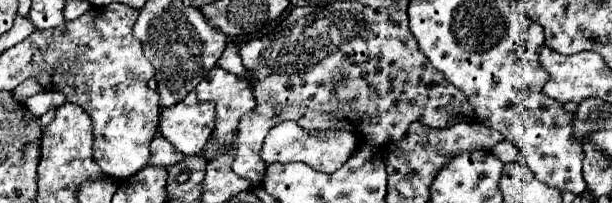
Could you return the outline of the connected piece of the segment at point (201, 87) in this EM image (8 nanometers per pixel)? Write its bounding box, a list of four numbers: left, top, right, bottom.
[196,66,256,144]

